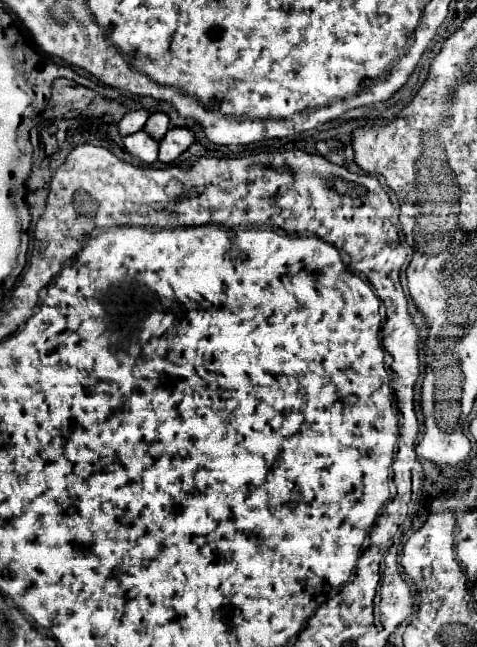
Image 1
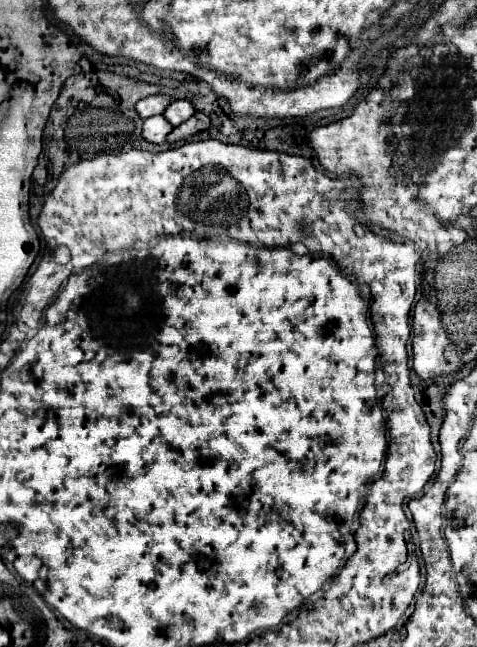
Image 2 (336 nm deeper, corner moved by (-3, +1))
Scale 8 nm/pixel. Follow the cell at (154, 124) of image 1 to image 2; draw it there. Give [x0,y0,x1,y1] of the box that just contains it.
[163,100,195,126]

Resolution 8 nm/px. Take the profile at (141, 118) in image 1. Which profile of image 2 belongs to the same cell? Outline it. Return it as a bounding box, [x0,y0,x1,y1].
[137,94,171,118]

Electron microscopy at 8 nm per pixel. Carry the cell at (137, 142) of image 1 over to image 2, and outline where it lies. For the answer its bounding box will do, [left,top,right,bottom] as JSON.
[143,116,173,144]

